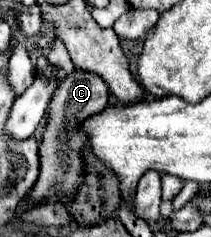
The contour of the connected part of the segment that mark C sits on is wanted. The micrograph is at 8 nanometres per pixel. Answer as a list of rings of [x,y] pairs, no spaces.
[[[75,69],[73,73],[65,75],[65,79],[59,81],[59,89],[55,89],[55,97],[49,103],[49,117],[43,131],[43,141],[39,143],[41,173],[31,191],[33,201],[43,197],[71,199],[77,193],[77,187],[81,185],[83,179],[81,149],[85,147],[79,123],[95,113],[101,113],[107,107],[107,103],[109,103],[109,89],[105,81],[99,79],[95,73]]]

